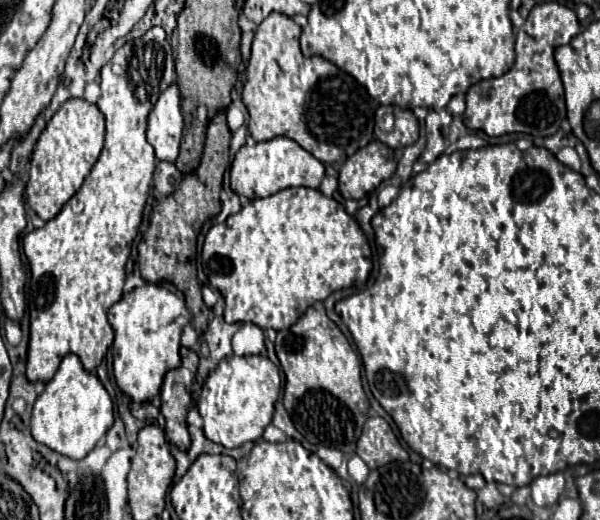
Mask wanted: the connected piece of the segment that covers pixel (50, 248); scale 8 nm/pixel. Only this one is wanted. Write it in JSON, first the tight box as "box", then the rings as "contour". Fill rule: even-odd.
{"box":[22,27,176,383],"contour":[[[152,27],[146,35],[142,35],[140,39],[134,39],[130,43],[124,43],[116,53],[114,57],[102,67],[100,71],[100,89],[102,89],[102,97],[98,101],[98,109],[104,113],[106,117],[106,143],[104,143],[104,149],[102,149],[102,155],[100,159],[96,161],[96,165],[92,167],[90,175],[86,177],[84,185],[80,187],[80,191],[62,207],[62,211],[50,219],[44,227],[40,229],[34,229],[30,233],[26,233],[26,237],[22,239],[22,247],[24,247],[24,253],[28,257],[28,263],[30,263],[30,343],[28,343],[28,361],[26,361],[26,377],[30,383],[36,383],[36,381],[42,381],[42,383],[48,383],[60,361],[68,355],[68,353],[74,353],[80,357],[84,369],[88,373],[92,373],[100,363],[102,363],[102,357],[106,355],[106,351],[110,349],[110,345],[114,343],[114,331],[108,323],[108,317],[106,317],[106,311],[112,303],[120,301],[122,297],[122,287],[124,287],[124,265],[130,257],[130,247],[134,243],[134,237],[138,235],[138,227],[140,227],[140,221],[142,221],[142,211],[144,211],[144,205],[146,205],[146,199],[148,199],[148,191],[150,191],[150,183],[152,183],[152,173],[156,169],[156,155],[152,153],[152,145],[148,145],[146,141],[146,117],[148,113],[152,111],[158,95],[170,85],[170,81],[176,79],[176,71],[174,71],[174,57],[172,57],[172,49],[170,49],[170,41],[166,39],[166,33],[162,27]]]}

